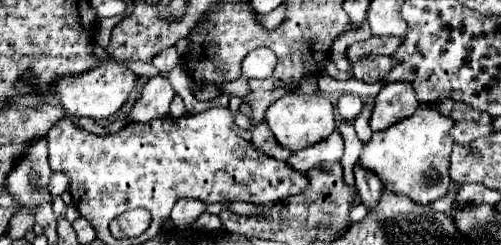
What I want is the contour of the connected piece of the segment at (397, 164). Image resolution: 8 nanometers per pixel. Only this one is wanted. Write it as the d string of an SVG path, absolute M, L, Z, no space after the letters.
M420 104L410 118L404 118L382 132L374 132L370 142L362 148L360 164L374 170L382 184L396 194L404 194L418 204L438 200L450 190L448 158L452 140L448 140L448 128L452 128L452 120L440 116L436 108Z

